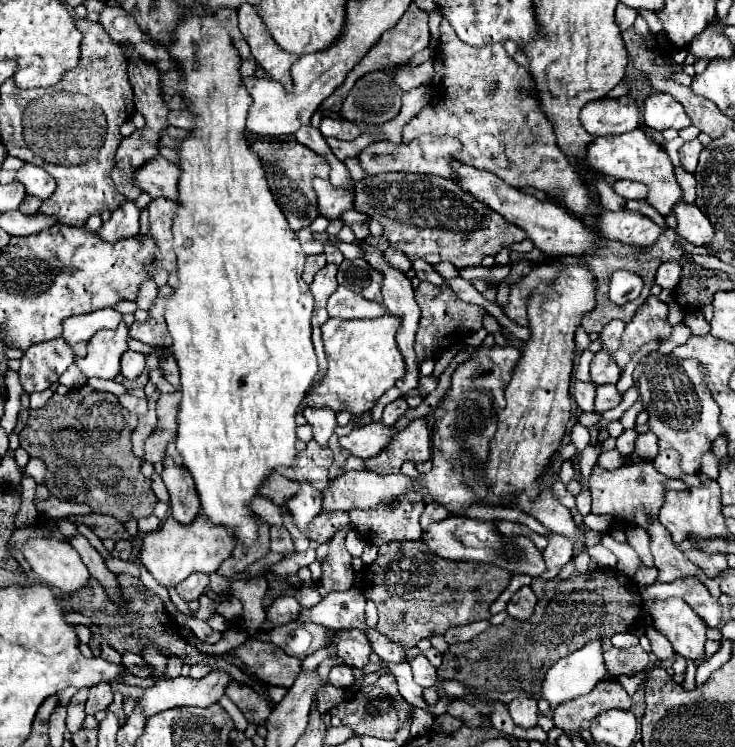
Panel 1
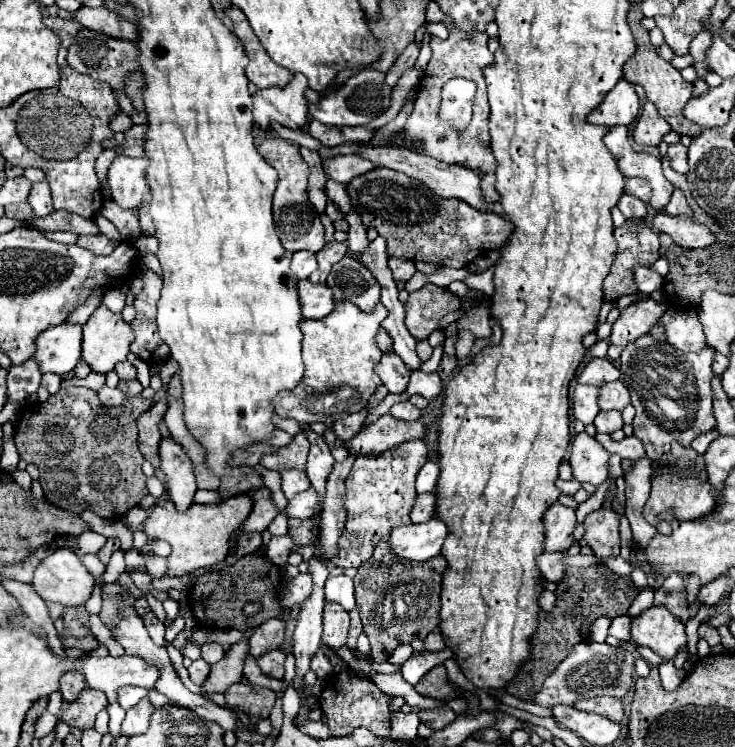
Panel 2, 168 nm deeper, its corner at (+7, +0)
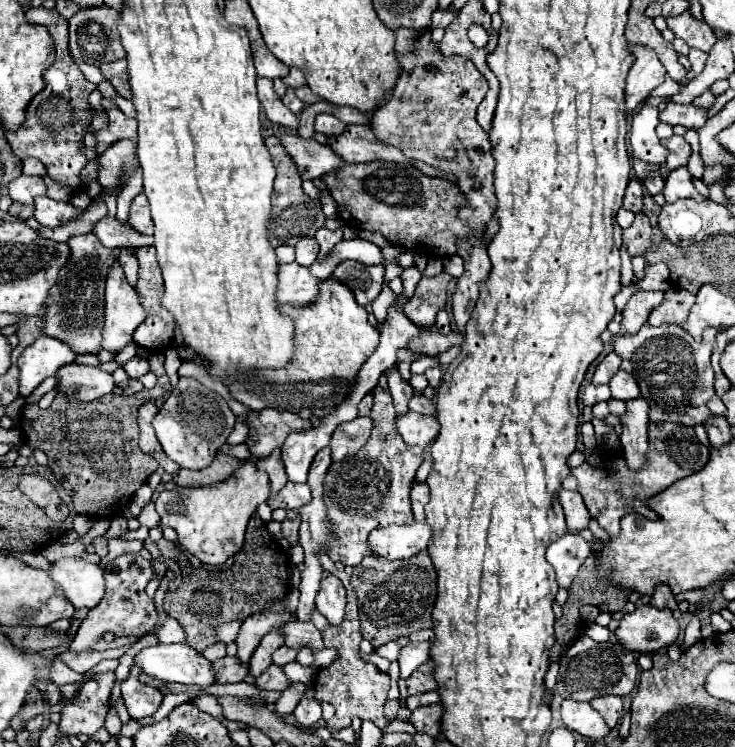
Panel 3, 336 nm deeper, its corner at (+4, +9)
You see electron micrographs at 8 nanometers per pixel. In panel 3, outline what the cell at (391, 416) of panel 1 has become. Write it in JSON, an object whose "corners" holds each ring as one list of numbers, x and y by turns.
{"corners":[[414,396,410,402,408,402,408,408,412,412,418,412,418,414,434,414,436,412,436,406,432,400,428,400,426,396]]}

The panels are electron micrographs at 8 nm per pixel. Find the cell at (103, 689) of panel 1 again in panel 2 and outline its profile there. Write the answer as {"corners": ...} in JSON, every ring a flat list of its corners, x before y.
{"corners":[[85,687,81,695,75,697,75,703,65,703,61,709,61,721,67,723,69,727,75,727,79,731,87,731,93,727,95,717,101,709,105,709,107,697,103,691,95,691]]}

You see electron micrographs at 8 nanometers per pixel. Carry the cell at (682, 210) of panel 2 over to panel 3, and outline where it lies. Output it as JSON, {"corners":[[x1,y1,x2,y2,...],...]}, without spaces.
{"corners":[[678,168,672,170,666,178,666,186,664,186,664,198,668,204,680,200,680,198,694,198,694,200,704,200,698,190,692,184,692,176,686,168]]}

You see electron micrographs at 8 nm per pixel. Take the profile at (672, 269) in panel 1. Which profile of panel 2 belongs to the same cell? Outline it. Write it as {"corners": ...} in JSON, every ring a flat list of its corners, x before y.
{"corners":[[635,267,633,277,635,277,637,289,645,295,651,295,655,289,659,289,663,285,663,279,655,271,651,271,649,267]]}

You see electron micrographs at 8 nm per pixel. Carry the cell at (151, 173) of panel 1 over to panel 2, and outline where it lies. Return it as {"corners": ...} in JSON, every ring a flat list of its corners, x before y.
{"corners":[[117,155,109,167,107,183,111,189,111,199,121,209,135,209,141,203,151,201,151,189,145,181,147,159,135,159,127,155]]}

